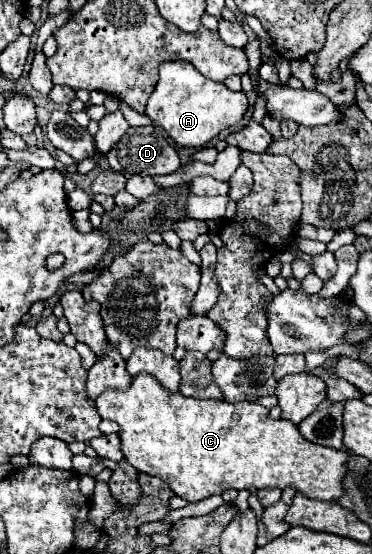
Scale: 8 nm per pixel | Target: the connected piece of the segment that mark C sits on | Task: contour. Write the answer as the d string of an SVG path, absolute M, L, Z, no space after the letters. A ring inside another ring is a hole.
M136 376L130 384L130 388L126 392L104 392L98 400L96 400L96 410L102 418L108 418L108 420L114 420L118 422L120 426L120 440L122 440L122 448L124 448L124 458L138 470L138 472L144 472L144 474L150 474L150 476L158 476L160 480L164 480L164 484L168 484L168 488L172 488L172 492L188 502L200 502L200 500L206 500L208 496L212 494L222 494L224 490L228 488L234 488L234 490L250 490L250 488L268 488L268 486L276 486L280 490L284 490L286 486L292 486L298 494L304 494L308 498L318 498L318 500L328 500L328 502L336 502L340 496L344 496L344 476L346 476L346 468L344 464L348 462L348 452L346 450L334 450L334 448L326 448L326 446L318 446L318 444L312 444L310 440L304 440L304 436L300 436L298 432L298 426L288 422L288 420L274 420L268 416L268 410L260 404L254 404L254 402L236 402L236 404L230 404L230 402L224 402L224 400L192 400L192 398L186 398L182 396L180 392L176 394L168 394L158 382L156 378L152 376Z

